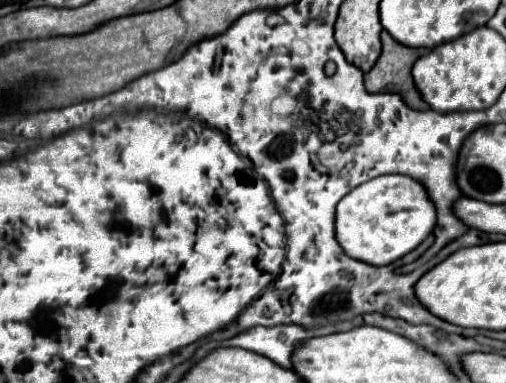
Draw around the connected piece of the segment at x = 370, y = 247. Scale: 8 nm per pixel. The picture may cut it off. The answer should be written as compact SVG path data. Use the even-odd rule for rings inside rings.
M381 175L351 193L337 205L335 235L351 259L371 265L389 265L413 251L435 227L435 207L425 187L407 175Z

